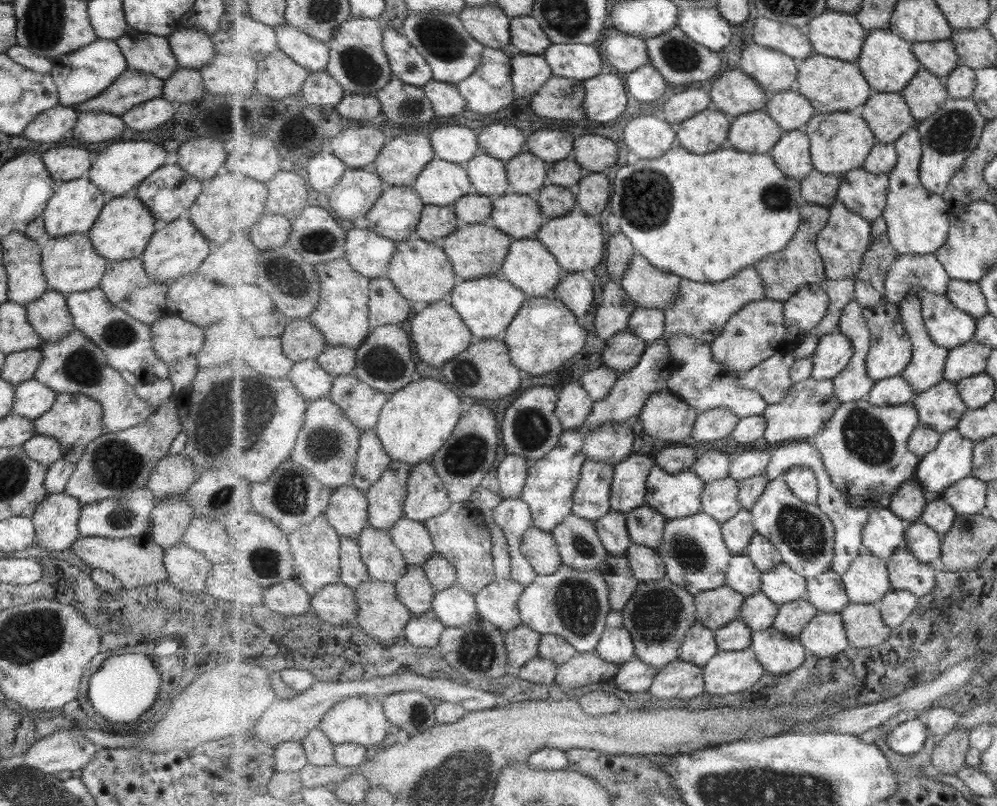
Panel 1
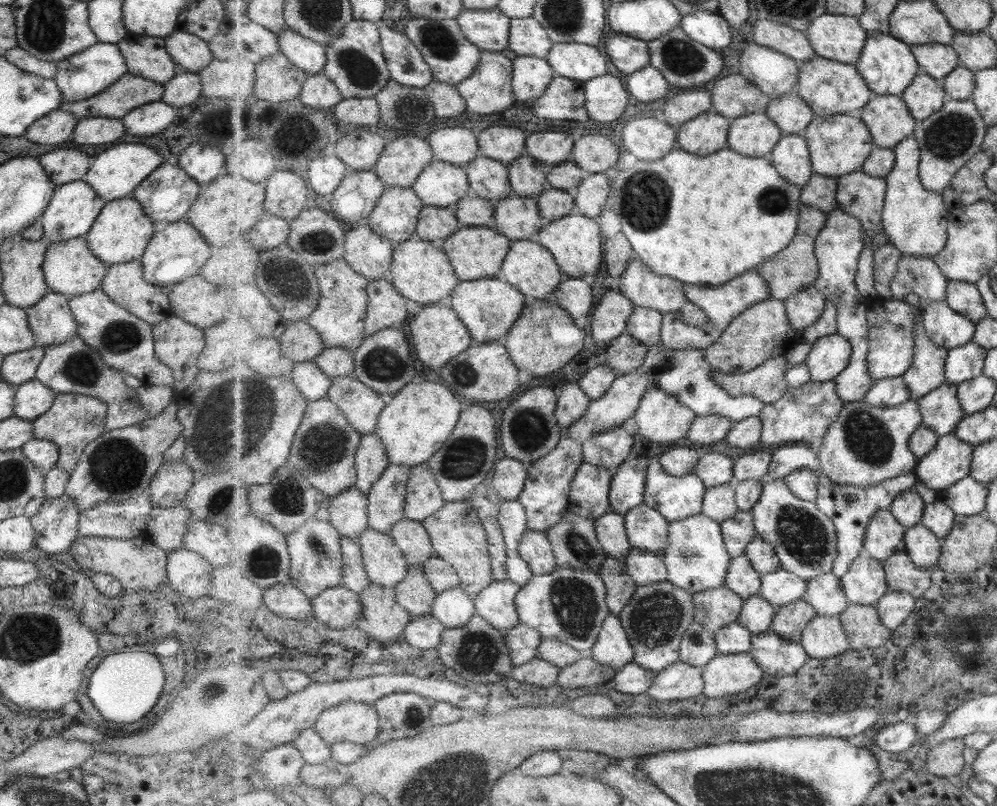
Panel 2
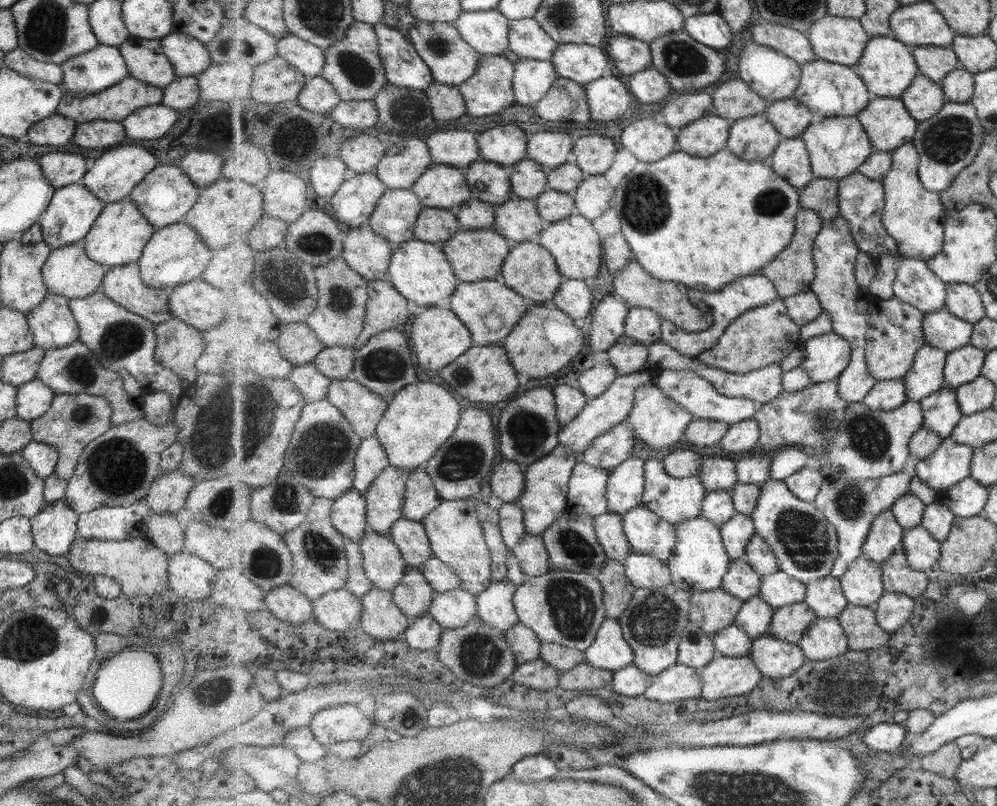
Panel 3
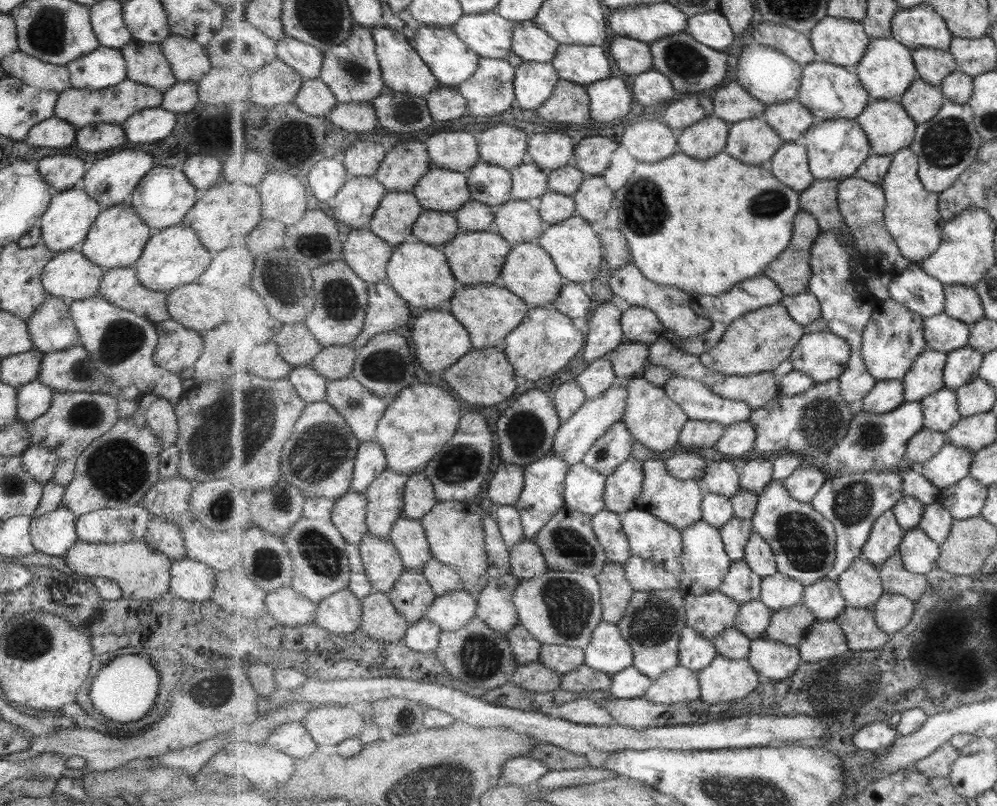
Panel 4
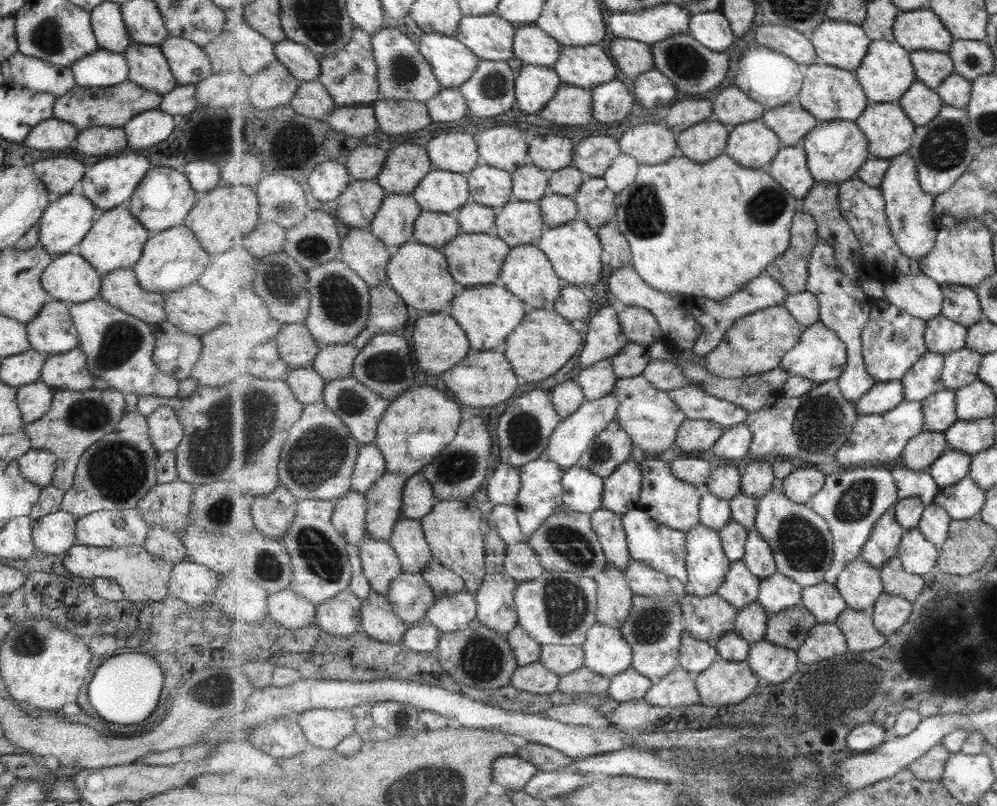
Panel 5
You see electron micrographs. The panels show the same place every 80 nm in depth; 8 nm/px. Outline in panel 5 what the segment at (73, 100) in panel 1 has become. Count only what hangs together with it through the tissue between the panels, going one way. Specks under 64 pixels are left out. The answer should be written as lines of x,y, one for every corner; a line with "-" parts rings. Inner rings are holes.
102,49
76,60
70,69
79,88
113,86
128,78
128,66
123,55

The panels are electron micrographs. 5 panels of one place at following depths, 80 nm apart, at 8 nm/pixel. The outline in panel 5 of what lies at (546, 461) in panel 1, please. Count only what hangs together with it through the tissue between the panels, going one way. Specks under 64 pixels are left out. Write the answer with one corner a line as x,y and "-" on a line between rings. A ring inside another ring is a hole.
538,459
520,467
522,487
515,507
517,508
521,529
527,538
538,532
539,528
550,519
550,516
564,504
562,478
565,471
567,471
567,467
563,467
554,461
545,461
544,459

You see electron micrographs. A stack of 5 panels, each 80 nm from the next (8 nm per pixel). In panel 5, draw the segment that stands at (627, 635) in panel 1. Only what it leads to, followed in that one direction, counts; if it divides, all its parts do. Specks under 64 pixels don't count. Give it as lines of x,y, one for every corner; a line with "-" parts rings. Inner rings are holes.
595,623
582,646
586,652
586,667
612,679
632,667
634,649
620,628

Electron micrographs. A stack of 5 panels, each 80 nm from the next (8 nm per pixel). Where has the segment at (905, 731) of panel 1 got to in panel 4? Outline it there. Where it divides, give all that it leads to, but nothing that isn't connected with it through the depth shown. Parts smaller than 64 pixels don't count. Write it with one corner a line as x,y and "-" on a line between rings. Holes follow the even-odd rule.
873,722
859,728
852,741
854,746
861,750
881,750
889,749
899,736
901,734
897,727
892,728
888,723

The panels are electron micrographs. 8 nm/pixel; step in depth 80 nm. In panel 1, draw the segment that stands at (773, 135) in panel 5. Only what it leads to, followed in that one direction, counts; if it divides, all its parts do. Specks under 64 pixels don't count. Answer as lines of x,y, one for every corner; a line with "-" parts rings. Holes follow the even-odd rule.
753,111
732,119
728,140
733,149
768,154
780,141
784,128
766,111

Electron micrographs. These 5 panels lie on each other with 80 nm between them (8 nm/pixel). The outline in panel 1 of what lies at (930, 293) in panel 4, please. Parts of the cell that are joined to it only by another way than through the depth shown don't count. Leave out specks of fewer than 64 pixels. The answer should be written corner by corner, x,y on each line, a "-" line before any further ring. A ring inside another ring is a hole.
935,253
900,255
888,272
885,297
889,302
900,303
914,288
945,295
951,279

